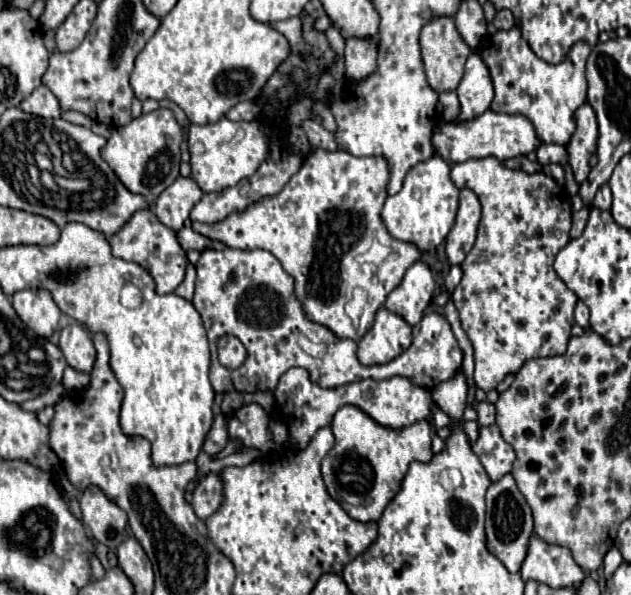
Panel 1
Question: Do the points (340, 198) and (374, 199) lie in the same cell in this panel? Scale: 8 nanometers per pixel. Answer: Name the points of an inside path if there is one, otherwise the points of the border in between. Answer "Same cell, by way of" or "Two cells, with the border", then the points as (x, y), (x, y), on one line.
Same cell, by way of (358, 206)

